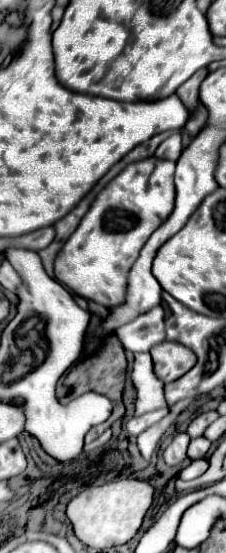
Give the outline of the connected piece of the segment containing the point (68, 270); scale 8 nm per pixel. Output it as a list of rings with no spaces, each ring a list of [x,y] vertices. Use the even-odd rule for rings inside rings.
[[[142,160],[140,164],[128,164],[94,200],[74,234],[66,240],[64,248],[60,250],[56,262],[54,262],[54,274],[60,282],[64,282],[72,292],[90,298],[106,308],[112,308],[120,302],[124,302],[126,292],[126,278],[128,272],[138,258],[142,246],[150,238],[150,234],[170,216],[174,208],[174,162],[170,160]]]

